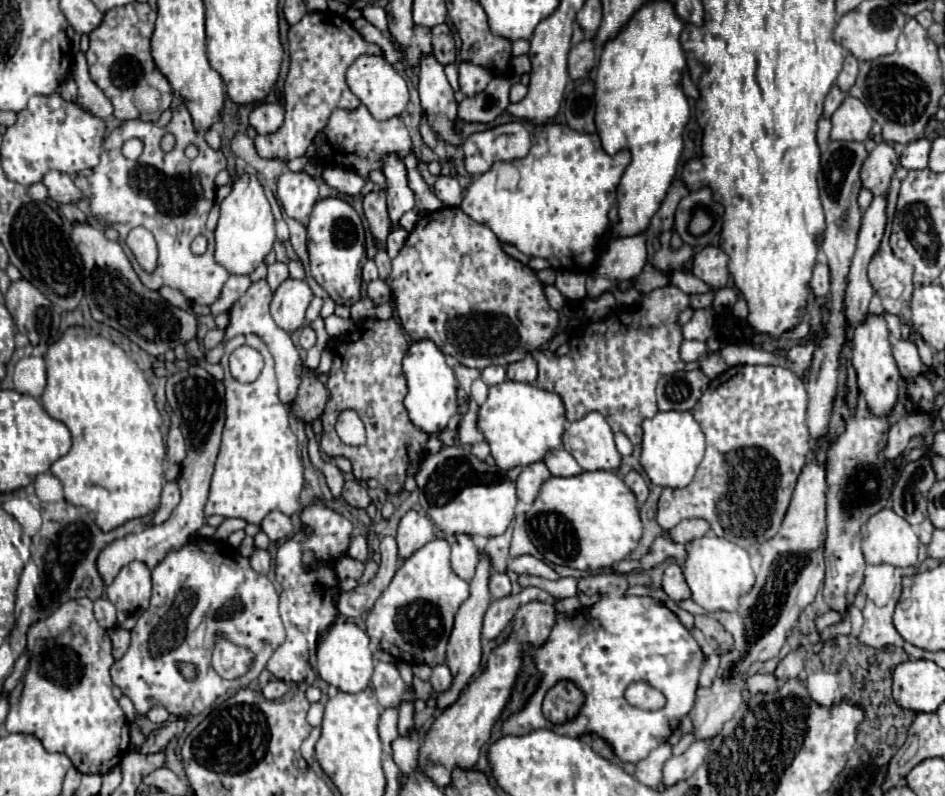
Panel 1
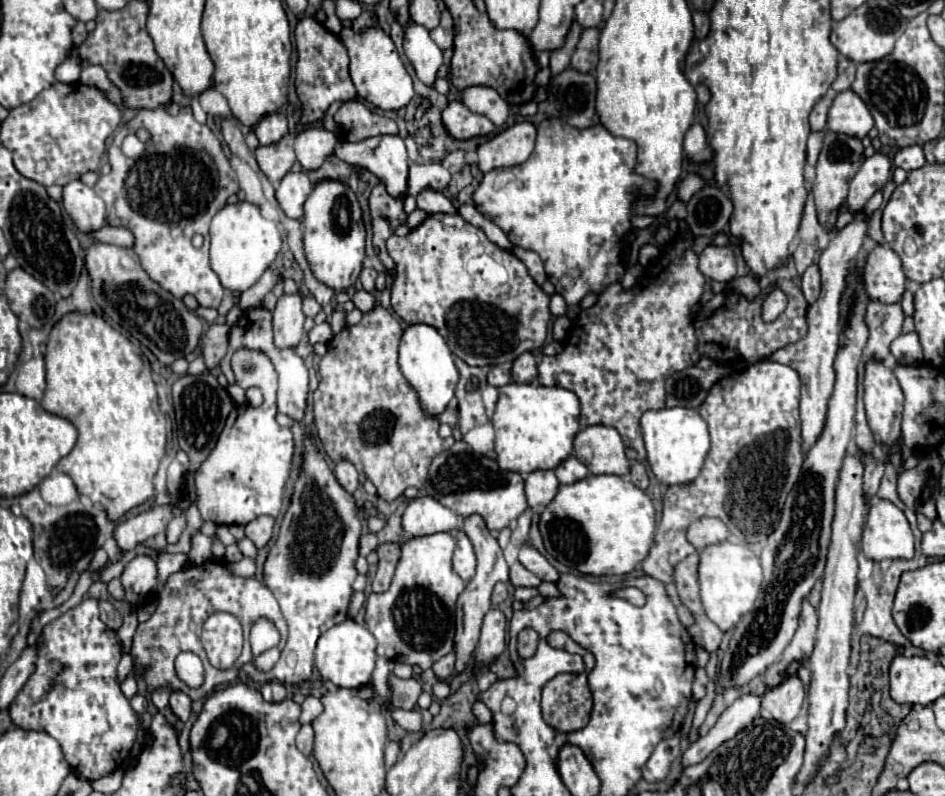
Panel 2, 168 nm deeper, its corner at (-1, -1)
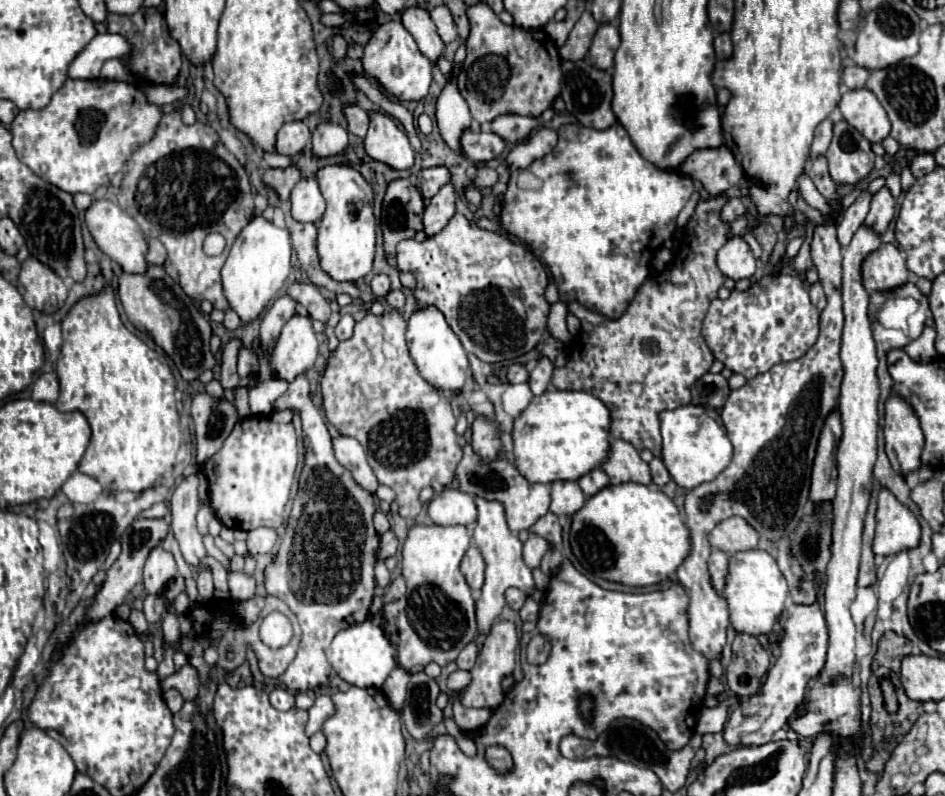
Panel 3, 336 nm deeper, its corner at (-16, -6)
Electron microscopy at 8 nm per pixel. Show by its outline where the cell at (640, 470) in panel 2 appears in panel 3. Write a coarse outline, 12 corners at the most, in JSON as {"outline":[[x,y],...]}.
{"outline":[[662,458],[650,462],[652,482],[658,488],[670,480]]}

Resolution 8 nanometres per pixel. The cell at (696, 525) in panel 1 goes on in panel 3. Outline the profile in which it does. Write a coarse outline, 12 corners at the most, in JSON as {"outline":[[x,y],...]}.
{"outline":[[732,516],[708,536],[714,550],[736,554],[758,546],[758,534]]}

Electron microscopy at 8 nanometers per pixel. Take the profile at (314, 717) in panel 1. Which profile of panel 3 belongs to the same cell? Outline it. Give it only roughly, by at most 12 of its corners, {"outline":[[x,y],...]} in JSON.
{"outline":[[318,696],[308,710],[312,736],[334,714],[330,696]]}

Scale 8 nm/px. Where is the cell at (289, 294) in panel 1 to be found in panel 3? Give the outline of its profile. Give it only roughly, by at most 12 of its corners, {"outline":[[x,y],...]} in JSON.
{"outline":[[294,314],[282,328],[272,370],[292,382],[316,362],[310,316]]}

